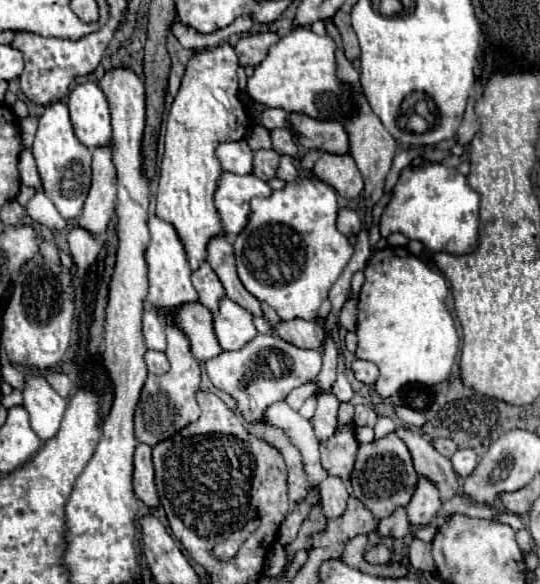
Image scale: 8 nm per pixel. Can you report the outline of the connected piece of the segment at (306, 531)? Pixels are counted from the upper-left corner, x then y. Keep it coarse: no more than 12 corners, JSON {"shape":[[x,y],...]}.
{"shape":[[320,503],[301,525],[296,539],[304,540],[300,548],[311,546],[313,532],[326,528],[327,519]]}

